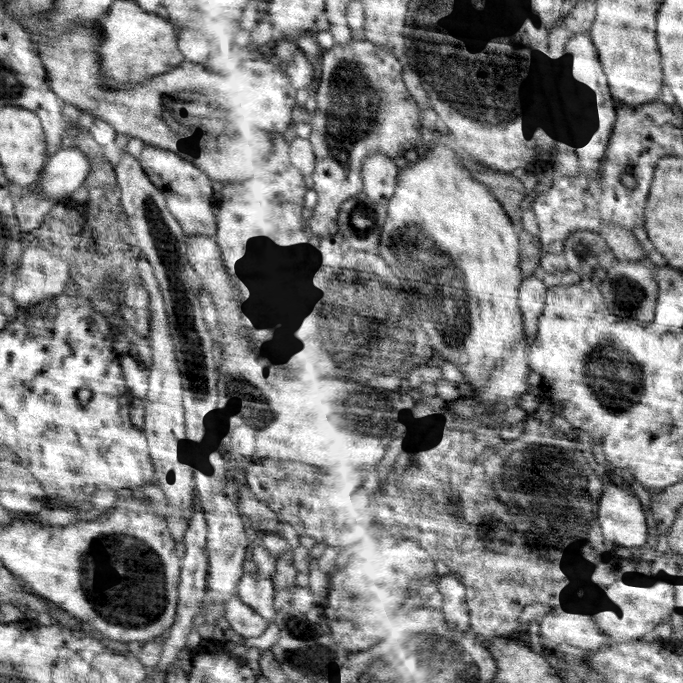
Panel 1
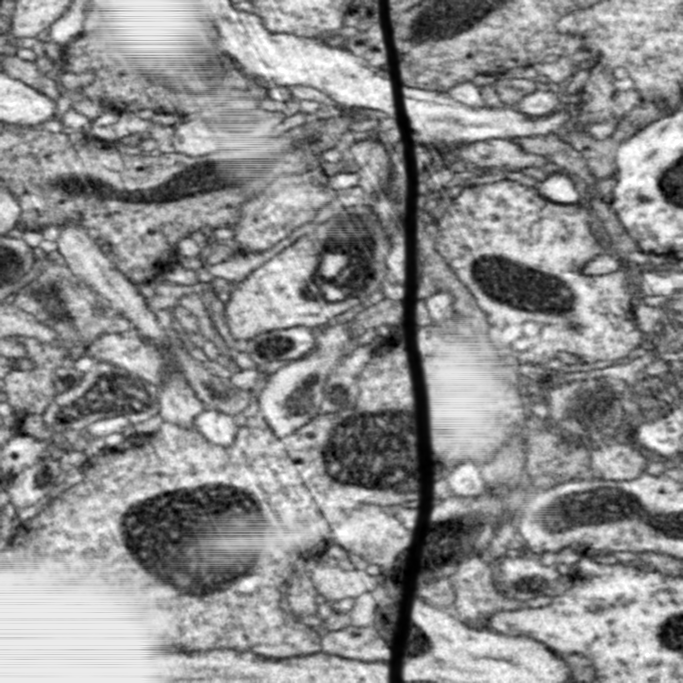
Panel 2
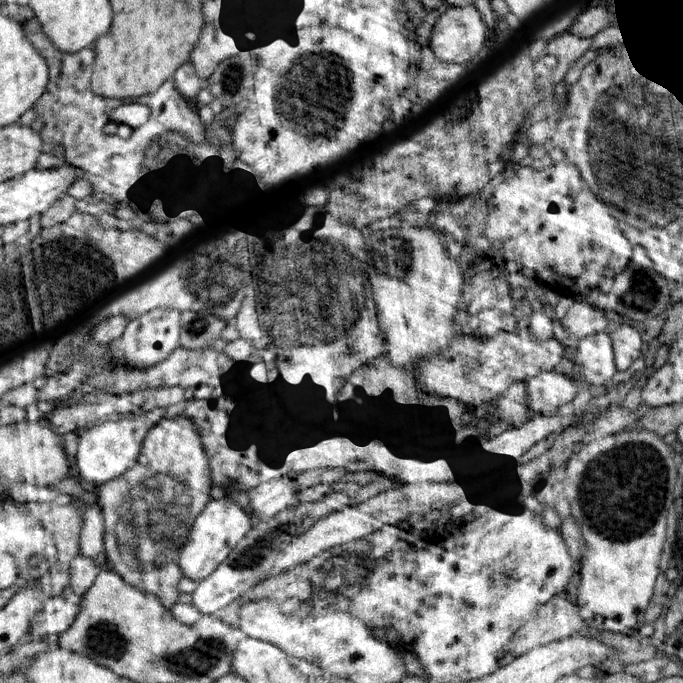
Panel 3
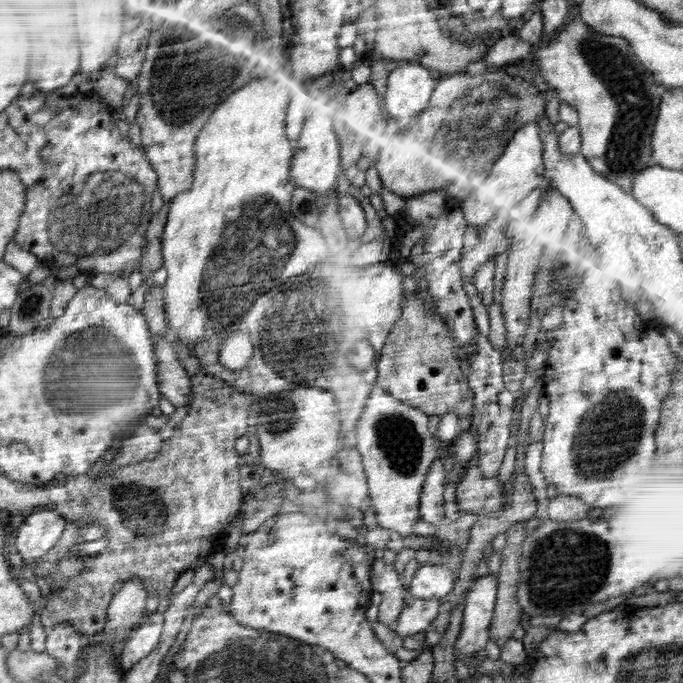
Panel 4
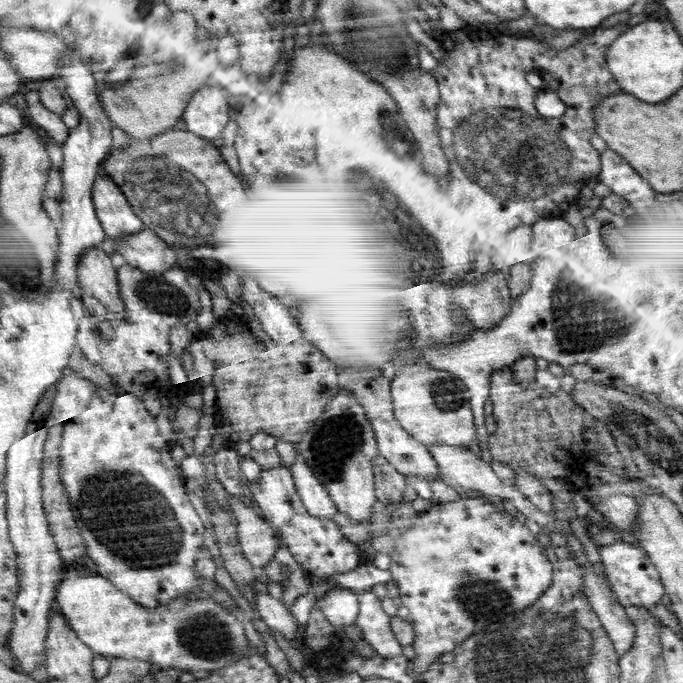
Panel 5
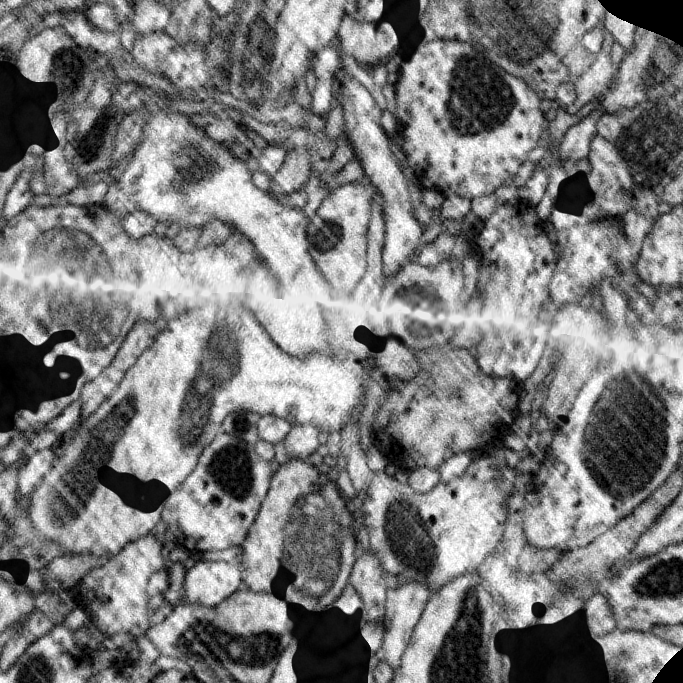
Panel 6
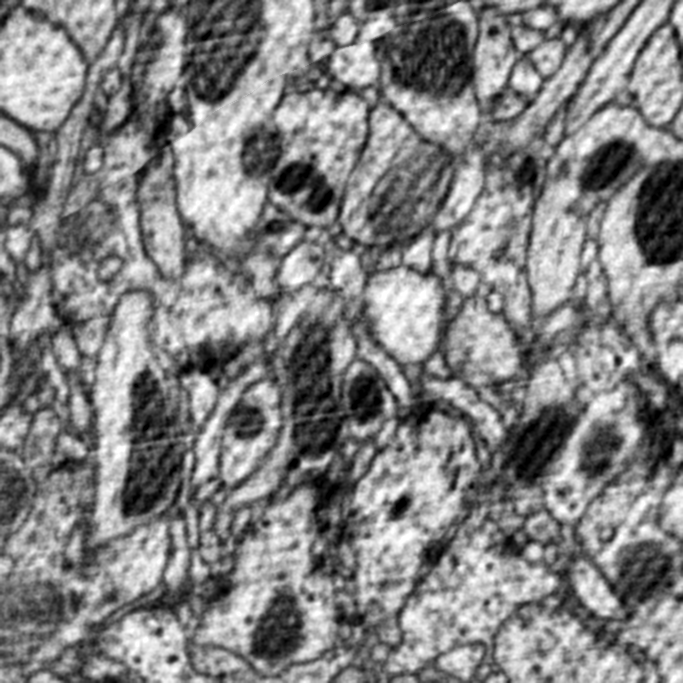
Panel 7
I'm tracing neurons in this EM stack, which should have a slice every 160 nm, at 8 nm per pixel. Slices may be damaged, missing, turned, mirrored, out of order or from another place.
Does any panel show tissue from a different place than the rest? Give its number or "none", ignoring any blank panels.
2

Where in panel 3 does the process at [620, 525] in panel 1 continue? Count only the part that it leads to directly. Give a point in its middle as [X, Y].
[462, 32]

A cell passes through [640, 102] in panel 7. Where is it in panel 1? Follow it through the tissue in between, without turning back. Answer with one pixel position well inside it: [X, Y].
[17, 132]

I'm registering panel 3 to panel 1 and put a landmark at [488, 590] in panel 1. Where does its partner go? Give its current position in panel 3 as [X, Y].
[529, 103]

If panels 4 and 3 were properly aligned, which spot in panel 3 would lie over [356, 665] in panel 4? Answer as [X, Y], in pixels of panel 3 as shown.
[654, 260]

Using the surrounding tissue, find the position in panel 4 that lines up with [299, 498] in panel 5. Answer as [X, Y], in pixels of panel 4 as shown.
[440, 469]

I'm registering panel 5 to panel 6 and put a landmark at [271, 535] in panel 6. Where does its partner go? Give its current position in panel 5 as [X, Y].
[219, 179]

